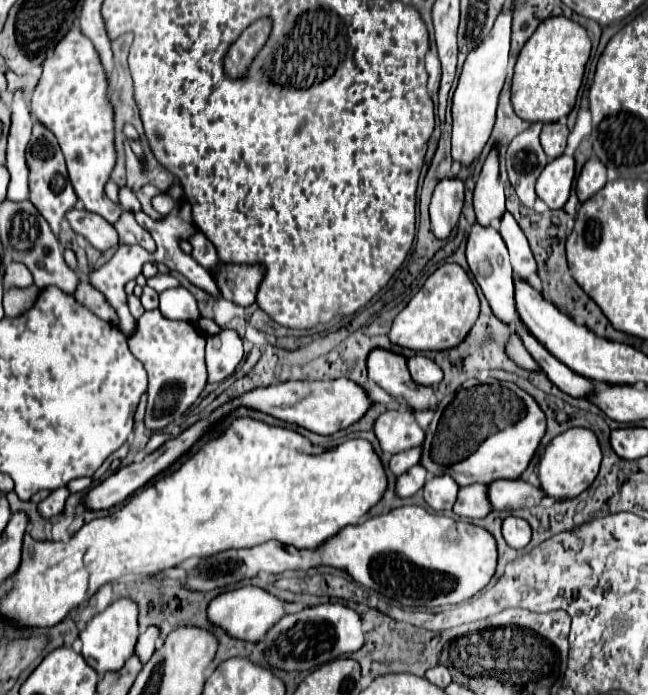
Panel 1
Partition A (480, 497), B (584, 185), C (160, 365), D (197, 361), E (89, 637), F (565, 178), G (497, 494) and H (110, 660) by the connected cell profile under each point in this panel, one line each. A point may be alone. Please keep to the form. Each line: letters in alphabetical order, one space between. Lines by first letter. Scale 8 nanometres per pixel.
A
B
C D
E H
F
G

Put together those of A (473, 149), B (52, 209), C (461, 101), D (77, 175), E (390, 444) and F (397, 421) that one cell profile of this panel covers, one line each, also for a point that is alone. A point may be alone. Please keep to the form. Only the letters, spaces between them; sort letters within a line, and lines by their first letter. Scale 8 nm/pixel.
A C
B
D
E F

